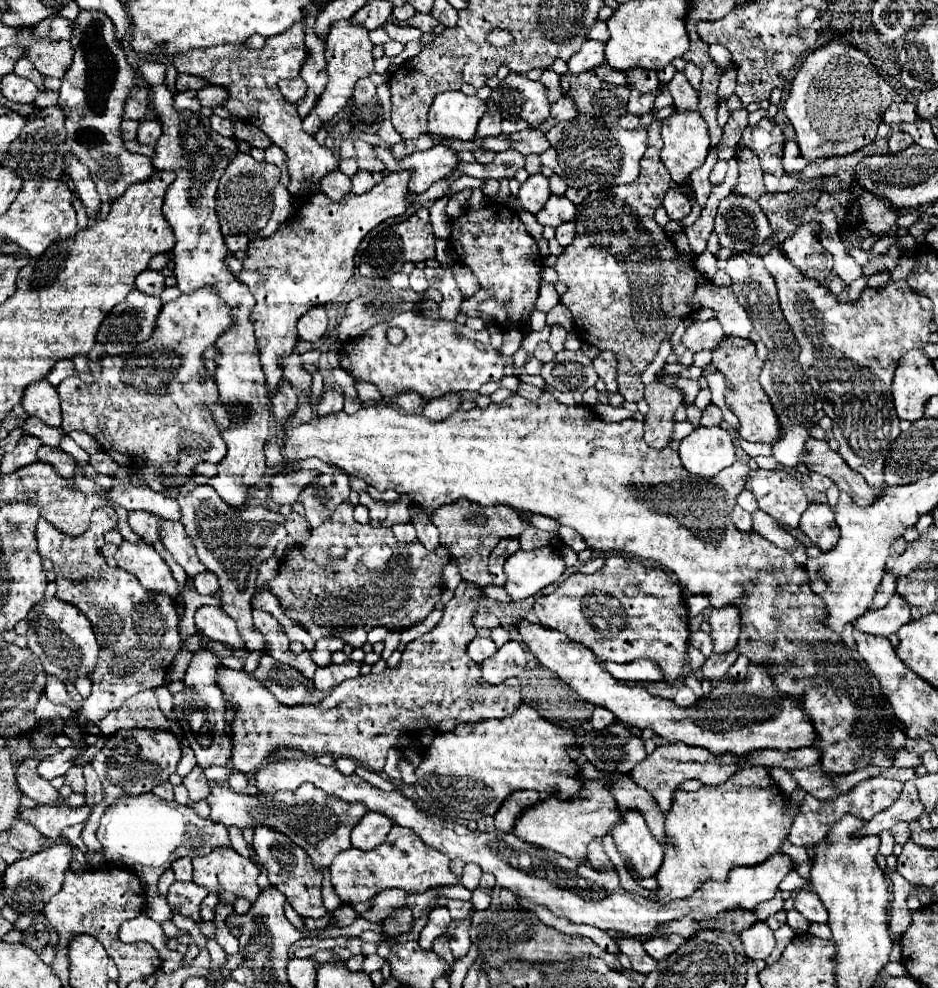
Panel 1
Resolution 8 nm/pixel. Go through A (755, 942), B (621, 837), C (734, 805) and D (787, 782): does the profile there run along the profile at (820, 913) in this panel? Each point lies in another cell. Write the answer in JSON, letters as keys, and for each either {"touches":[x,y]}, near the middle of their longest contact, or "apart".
{"A":"apart","B":"apart","C":"apart","D":"apart"}

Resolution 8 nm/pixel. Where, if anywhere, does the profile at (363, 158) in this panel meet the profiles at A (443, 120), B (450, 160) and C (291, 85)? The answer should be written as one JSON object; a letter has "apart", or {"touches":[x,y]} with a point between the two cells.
{"A":"apart","B":{"touches":[378,158]},"C":"apart"}

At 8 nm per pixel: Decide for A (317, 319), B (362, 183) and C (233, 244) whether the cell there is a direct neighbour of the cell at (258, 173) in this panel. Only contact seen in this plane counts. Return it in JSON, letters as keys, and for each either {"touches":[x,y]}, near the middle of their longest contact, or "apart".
{"A":"apart","B":"apart","C":{"touches":[236,234]}}

